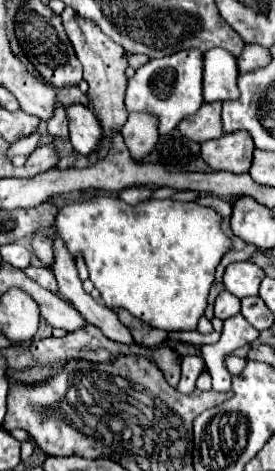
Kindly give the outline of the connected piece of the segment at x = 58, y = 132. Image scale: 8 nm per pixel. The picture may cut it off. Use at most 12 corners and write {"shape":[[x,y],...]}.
{"shape":[[55,100],[53,118],[47,120],[53,138],[67,136],[67,114]]}

